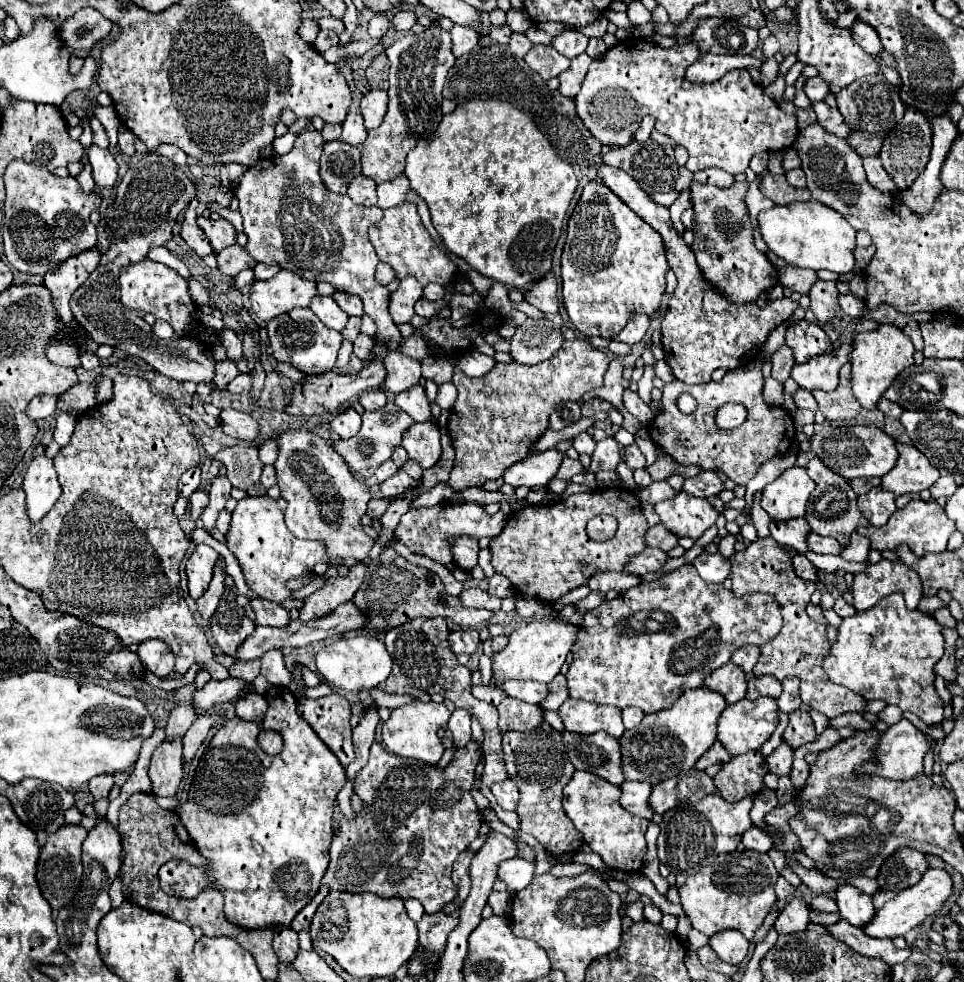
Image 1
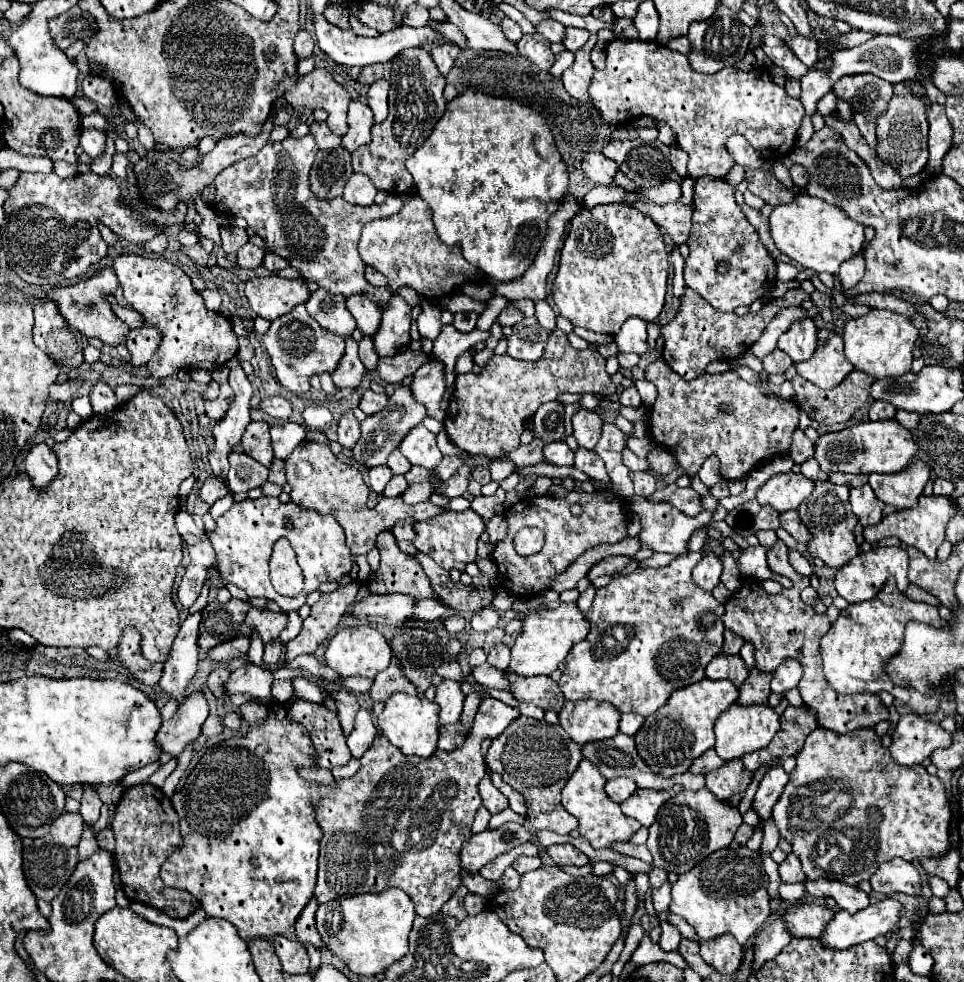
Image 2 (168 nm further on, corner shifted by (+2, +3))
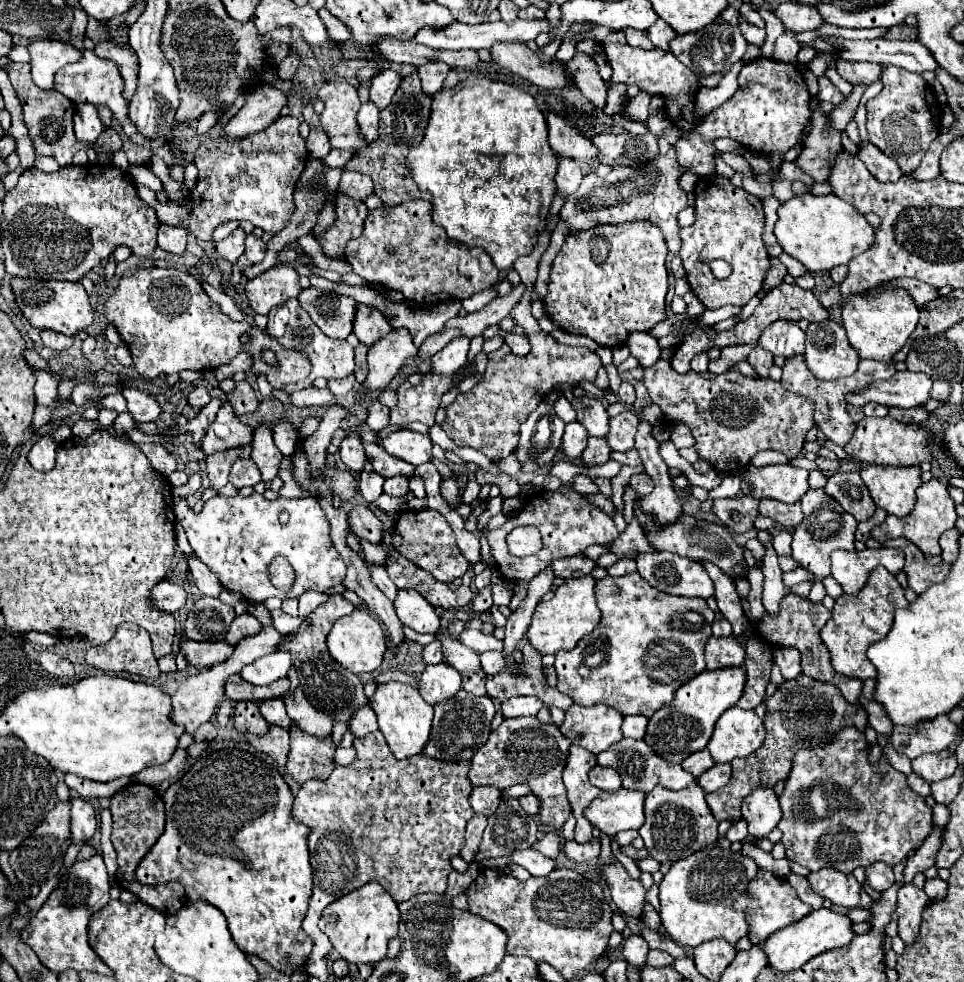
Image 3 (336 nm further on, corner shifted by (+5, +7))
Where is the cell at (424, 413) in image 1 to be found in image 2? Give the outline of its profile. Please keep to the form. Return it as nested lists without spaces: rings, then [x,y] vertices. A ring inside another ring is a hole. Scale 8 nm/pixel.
[[[437,358],[433,362],[421,364],[421,368],[417,368],[417,372],[413,374],[411,394],[419,404],[425,406],[427,414],[437,422],[444,422],[446,414],[441,410],[443,392],[445,392],[443,364]]]

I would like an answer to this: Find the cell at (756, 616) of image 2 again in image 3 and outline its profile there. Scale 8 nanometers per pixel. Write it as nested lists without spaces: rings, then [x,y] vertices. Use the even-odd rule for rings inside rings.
[[[788,594],[782,598],[780,602],[780,612],[778,616],[770,616],[770,614],[764,614],[764,618],[758,622],[756,630],[758,634],[776,644],[776,646],[792,646],[796,650],[800,650],[802,654],[802,672],[804,674],[810,674],[814,680],[822,680],[822,682],[832,682],[832,684],[838,684],[840,686],[840,692],[842,696],[846,696],[848,702],[854,702],[858,704],[858,696],[862,694],[862,682],[856,680],[856,678],[846,678],[842,674],[838,674],[834,668],[832,668],[832,662],[830,662],[830,652],[826,648],[826,644],[822,642],[820,638],[820,632],[818,632],[818,626],[822,630],[822,626],[826,624],[826,620],[830,618],[830,610],[824,608],[822,604],[814,604],[810,602],[808,598],[800,598],[796,594]]]

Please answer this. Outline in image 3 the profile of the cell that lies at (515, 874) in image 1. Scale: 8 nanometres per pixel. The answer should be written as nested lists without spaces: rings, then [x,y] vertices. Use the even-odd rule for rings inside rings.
[[[530,848],[530,850],[522,850],[522,852],[514,852],[512,856],[506,858],[484,858],[482,864],[486,868],[506,868],[510,864],[520,864],[524,866],[532,876],[546,876],[556,868],[556,860],[540,854],[538,850]]]

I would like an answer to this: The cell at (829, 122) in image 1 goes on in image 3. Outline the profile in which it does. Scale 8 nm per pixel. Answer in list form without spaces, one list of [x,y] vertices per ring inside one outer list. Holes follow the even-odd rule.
[[[862,142],[858,158],[866,164],[870,174],[882,182],[896,182],[902,176],[902,170],[894,162],[894,158],[886,156],[884,152],[878,152],[878,148],[874,148],[874,144],[870,142]]]

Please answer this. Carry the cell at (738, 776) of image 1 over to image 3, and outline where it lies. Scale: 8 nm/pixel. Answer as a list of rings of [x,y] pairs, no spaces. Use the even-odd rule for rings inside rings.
[[[714,764],[714,768],[710,768],[702,776],[698,776],[696,782],[704,788],[704,792],[716,792],[728,784],[730,776],[732,776],[730,764]]]

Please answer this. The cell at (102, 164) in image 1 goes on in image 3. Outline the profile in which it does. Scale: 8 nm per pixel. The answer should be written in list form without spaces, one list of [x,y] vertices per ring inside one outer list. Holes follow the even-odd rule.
[[[76,104],[76,114],[74,114],[74,132],[76,138],[82,142],[94,142],[100,132],[104,130],[96,106],[92,104]]]

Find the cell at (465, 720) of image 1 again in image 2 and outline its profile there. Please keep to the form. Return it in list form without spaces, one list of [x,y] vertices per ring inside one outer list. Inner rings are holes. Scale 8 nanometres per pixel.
[[[443,680],[437,686],[435,702],[441,706],[441,712],[439,712],[441,724],[457,724],[463,710],[463,700],[465,700],[465,694],[461,692],[461,686],[457,682]]]

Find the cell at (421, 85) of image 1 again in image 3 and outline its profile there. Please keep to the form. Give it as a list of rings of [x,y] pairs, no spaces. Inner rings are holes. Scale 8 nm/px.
[[[418,74],[406,76],[402,82],[402,88],[398,88],[398,92],[394,94],[392,104],[382,110],[382,126],[380,126],[378,140],[374,140],[362,152],[354,154],[354,158],[344,166],[346,170],[362,170],[364,174],[372,176],[374,194],[384,202],[384,206],[396,206],[406,198],[424,198],[424,200],[432,198],[430,192],[420,190],[414,184],[412,174],[406,166],[408,150],[418,146],[424,138],[424,130],[430,118],[430,104],[432,104],[432,98],[422,96]]]

